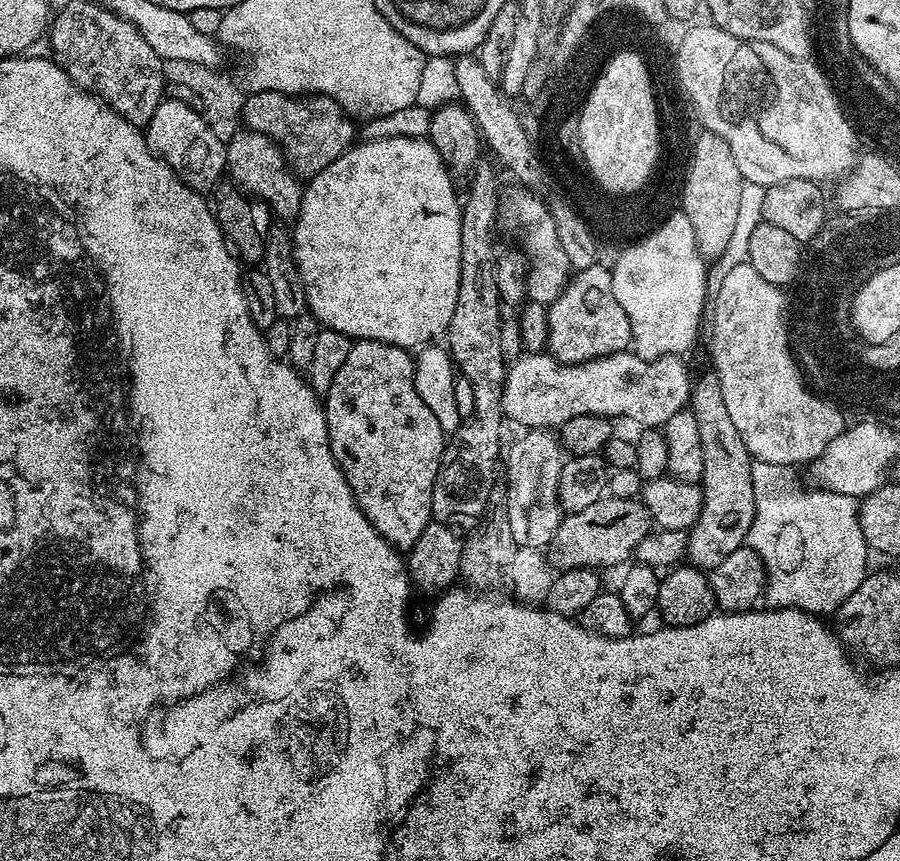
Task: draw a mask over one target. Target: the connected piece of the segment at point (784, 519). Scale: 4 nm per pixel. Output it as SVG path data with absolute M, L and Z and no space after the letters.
M761 460L752 462L752 481L754 482L754 502L756 513L748 531L747 547L755 550L764 563L763 599L769 600L773 609L797 608L821 618L835 613L837 608L862 586L870 571L868 556L870 549L866 538L862 538L860 510L857 501L846 494L834 494L819 486L799 488L791 467L771 464Z

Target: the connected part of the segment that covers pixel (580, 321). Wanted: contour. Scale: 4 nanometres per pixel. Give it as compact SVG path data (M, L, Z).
M600 262L577 271L555 302L547 305L547 313L550 335L546 351L562 365L597 360L625 351L632 343L630 318L626 318L626 310L622 310L622 306L618 306L618 298L614 298L611 271L603 268Z

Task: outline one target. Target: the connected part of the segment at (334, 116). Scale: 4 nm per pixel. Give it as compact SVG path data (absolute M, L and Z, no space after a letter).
M252 92L245 95L239 119L249 132L269 136L280 145L293 172L301 178L316 176L334 162L357 139L353 117L338 107L329 96L305 94L287 96L281 92Z

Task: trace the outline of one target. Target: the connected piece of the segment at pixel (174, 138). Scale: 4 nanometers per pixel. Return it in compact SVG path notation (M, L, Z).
M170 98L161 100L144 133L148 148L162 157L192 189L211 191L225 175L227 145L213 133L201 111L190 108L184 102Z

